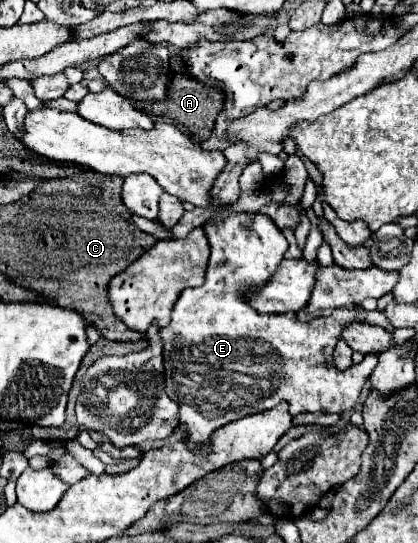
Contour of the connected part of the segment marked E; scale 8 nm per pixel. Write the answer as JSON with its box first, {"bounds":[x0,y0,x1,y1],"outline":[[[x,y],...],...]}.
{"bounds":[161,212,379,454],"outline":[[[245,212],[229,216],[219,226],[205,226],[211,256],[205,284],[199,288],[187,288],[175,302],[169,326],[161,328],[163,342],[163,372],[165,372],[165,392],[173,402],[179,402],[179,424],[185,426],[187,448],[195,454],[205,454],[211,436],[229,422],[241,420],[245,416],[263,412],[277,402],[289,404],[289,414],[297,416],[303,412],[337,412],[343,414],[351,410],[361,394],[365,380],[378,363],[379,354],[364,356],[361,363],[346,371],[339,371],[333,364],[333,348],[341,338],[347,324],[359,322],[355,310],[339,308],[327,318],[315,318],[311,322],[299,322],[297,314],[259,314],[245,300],[243,292],[265,284],[277,270],[289,244],[281,230],[275,230],[271,218],[257,214],[257,222],[249,226],[245,222]]]}

